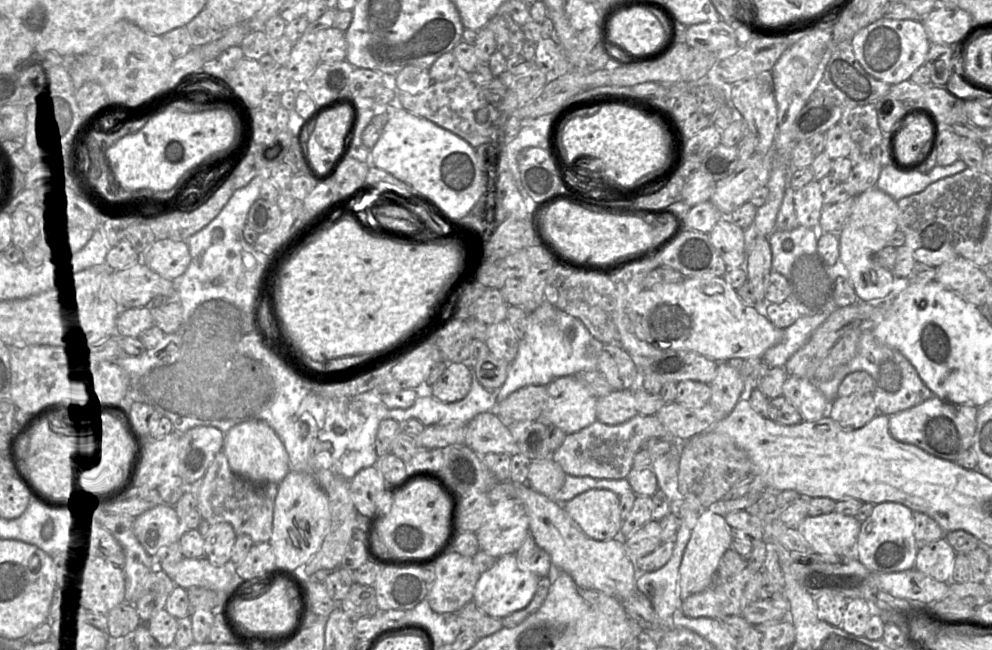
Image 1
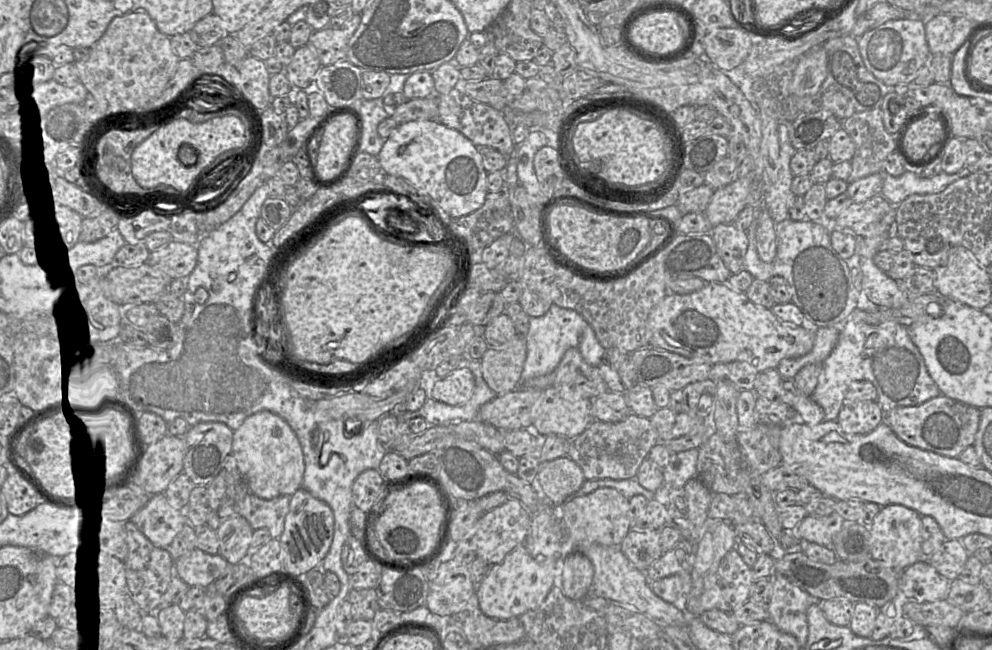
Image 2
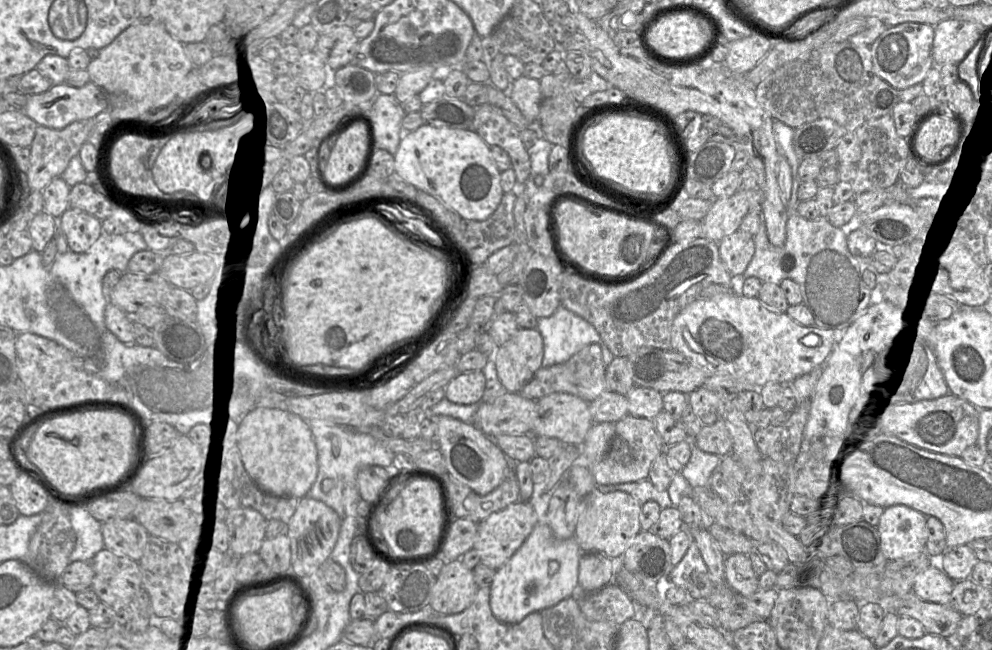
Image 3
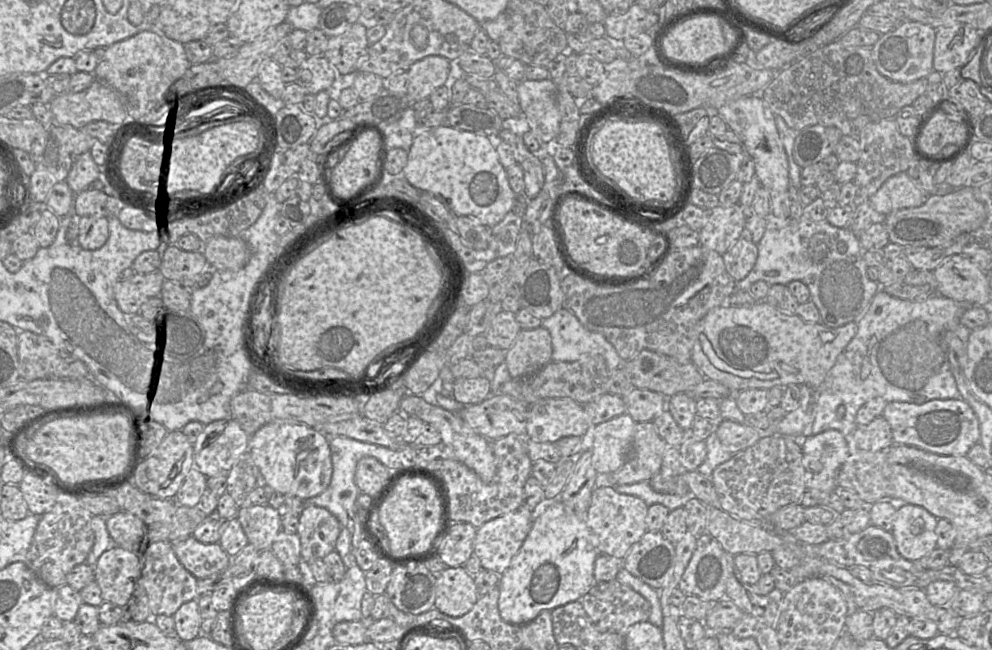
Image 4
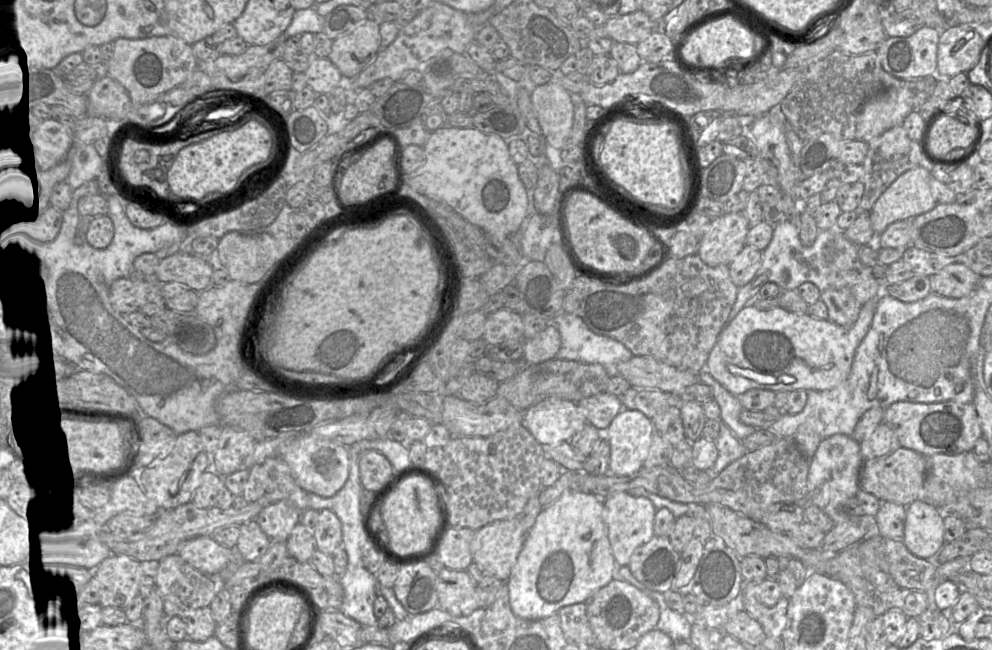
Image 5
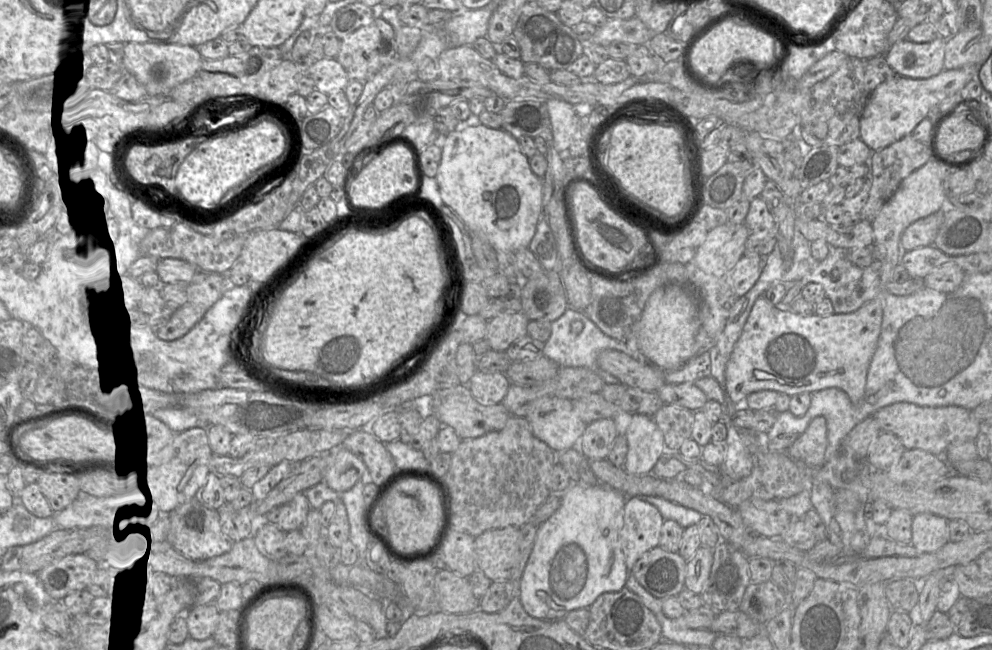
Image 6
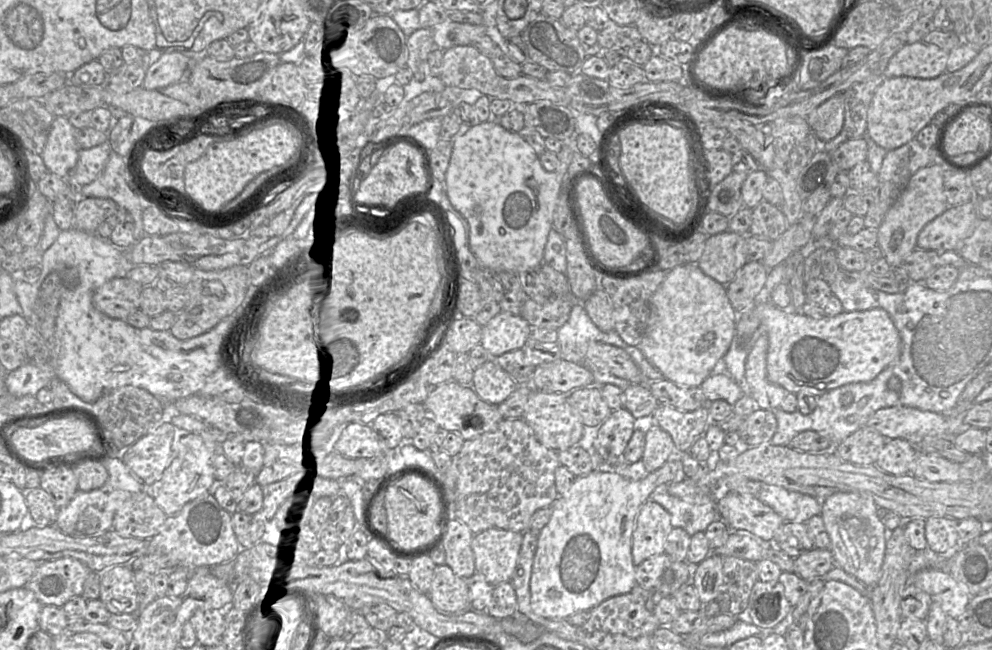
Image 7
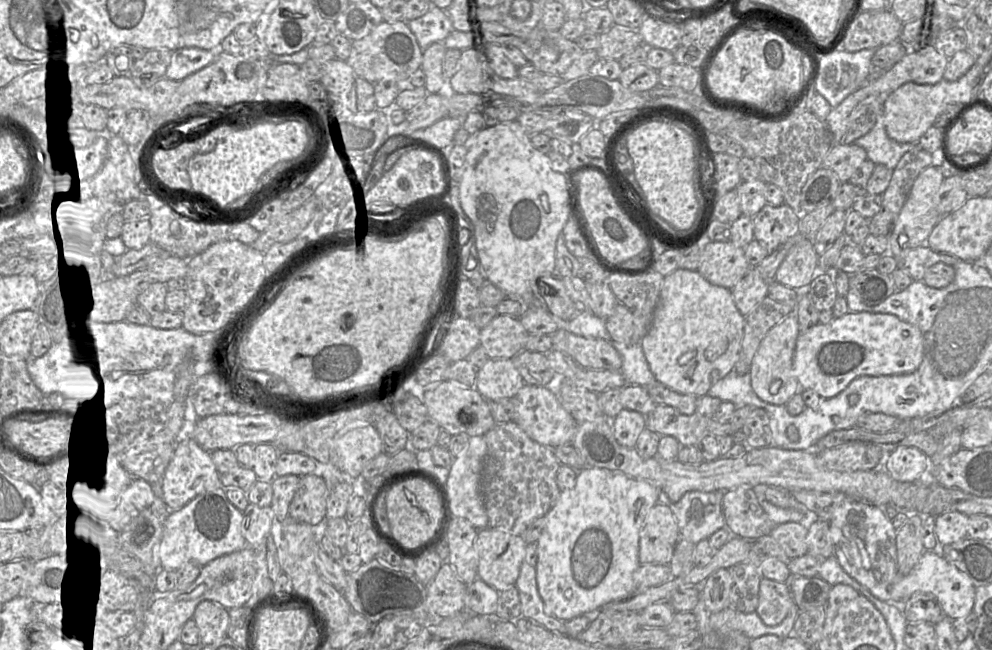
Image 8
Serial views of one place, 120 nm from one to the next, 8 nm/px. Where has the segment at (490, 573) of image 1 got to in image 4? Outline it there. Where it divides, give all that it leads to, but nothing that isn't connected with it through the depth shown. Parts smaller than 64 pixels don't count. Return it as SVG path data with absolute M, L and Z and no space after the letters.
M556 500L534 515L532 528L508 568L500 575L498 608L502 619L514 625L526 624L542 611L553 610L569 602L580 601L596 584L594 564L599 555L597 538L588 527L585 515L571 513Z

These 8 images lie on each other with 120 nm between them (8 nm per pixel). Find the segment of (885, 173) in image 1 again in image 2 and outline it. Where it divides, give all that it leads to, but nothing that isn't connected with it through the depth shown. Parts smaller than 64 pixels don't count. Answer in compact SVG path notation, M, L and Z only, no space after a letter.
M967 167L954 174L941 173L932 177L922 177L914 172L906 171L901 176L883 176L881 195L891 204L897 206L913 194L933 194L942 192L956 180L968 176Z

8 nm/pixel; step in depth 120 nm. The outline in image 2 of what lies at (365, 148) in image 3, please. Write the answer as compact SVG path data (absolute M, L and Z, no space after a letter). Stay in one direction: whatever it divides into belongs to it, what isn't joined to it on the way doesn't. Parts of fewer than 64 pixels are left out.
M350 115L338 116L326 127L316 159L320 177L334 180L347 171L356 137L356 123Z

